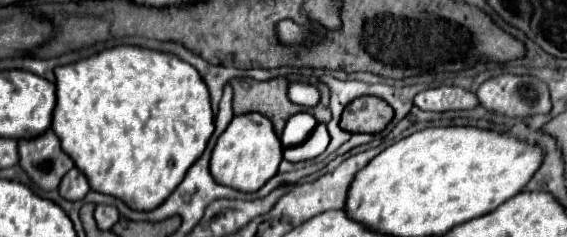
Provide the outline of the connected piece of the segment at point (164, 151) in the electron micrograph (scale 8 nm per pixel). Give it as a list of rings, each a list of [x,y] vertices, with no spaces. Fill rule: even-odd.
[[[122,45],[72,65],[56,67],[54,73],[56,109],[52,129],[62,149],[86,175],[94,191],[112,195],[134,211],[152,211],[160,207],[202,155],[214,133],[214,113],[206,83],[192,65],[186,65],[186,61],[176,55]]]

